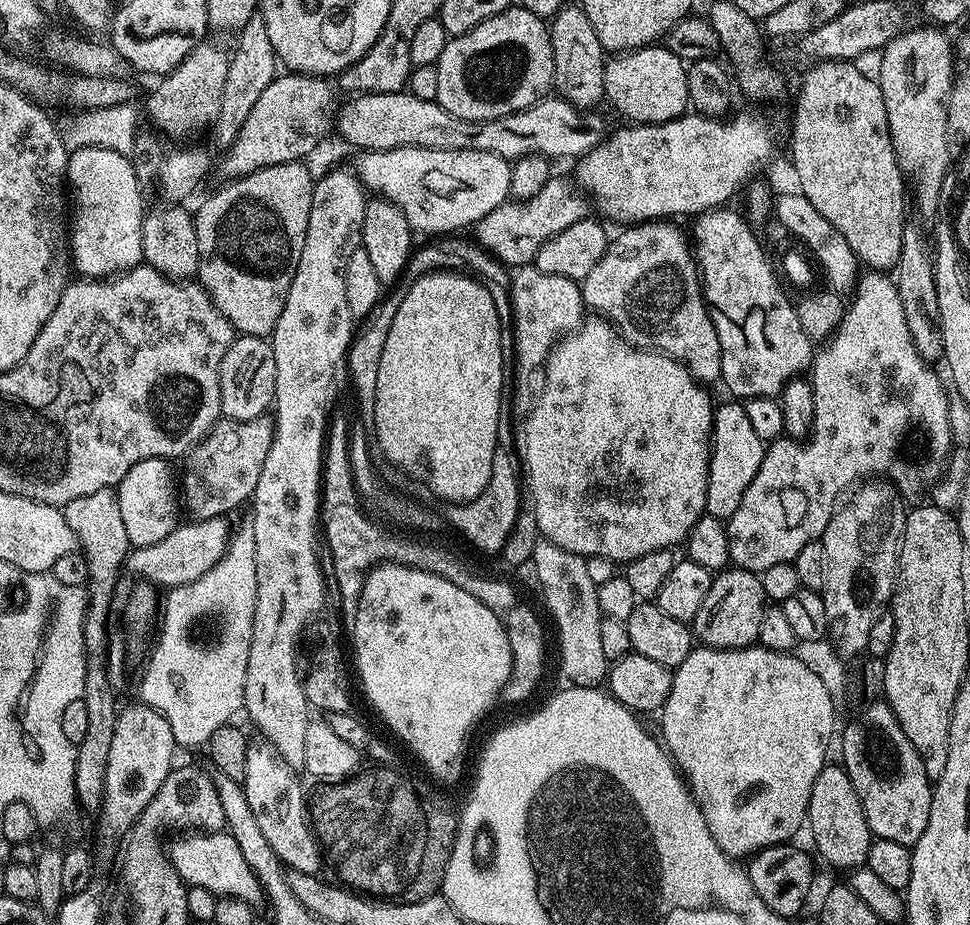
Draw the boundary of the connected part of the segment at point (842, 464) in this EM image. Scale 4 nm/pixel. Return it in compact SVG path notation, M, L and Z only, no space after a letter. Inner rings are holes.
M884 270L865 271L856 281L852 298L852 301L850 299L847 301L844 317L840 319L840 325L836 331L819 345L818 351L812 357L810 379L814 390L814 410L817 412L812 433L808 435L807 440L781 438L771 441L765 447L762 466L758 466L758 474L754 474L754 482L750 482L750 486L746 486L746 494L742 494L742 502L738 505L738 510L734 510L734 514L726 521L728 541L730 542L730 561L737 568L744 568L748 572L759 574L770 570L770 566L778 566L778 562L793 563L798 550L802 550L802 546L823 537L826 526L836 513L845 493L869 478L893 480L893 482L888 482L894 485L895 491L901 497L920 496L927 488L932 488L939 482L940 475L943 474L944 467L948 464L948 455L952 452L952 412L948 409L948 396L944 393L944 384L940 381L939 374L932 369L935 367L929 361L924 360L922 354L918 354L918 346L914 346L914 338L910 338L910 326L906 324L906 313L902 308L902 298L895 279ZM824 412L856 412L856 424L851 424L850 421L843 420L840 416L827 416Z

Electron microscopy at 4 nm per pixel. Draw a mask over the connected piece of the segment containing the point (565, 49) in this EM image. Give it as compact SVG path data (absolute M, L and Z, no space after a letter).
M569 6L551 17L550 46L552 47L552 82L559 99L570 102L575 108L592 110L599 100L605 99L604 66L606 53L602 42L598 42L598 34L594 34L594 26L590 26L590 18L586 18L583 8Z

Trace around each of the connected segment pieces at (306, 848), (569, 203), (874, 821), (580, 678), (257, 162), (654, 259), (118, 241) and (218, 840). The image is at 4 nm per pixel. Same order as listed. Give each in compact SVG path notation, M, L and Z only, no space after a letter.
M256 738L249 743L246 750L246 774L242 783L246 802L250 802L250 810L254 810L258 827L262 829L266 842L270 842L274 854L278 854L285 869L314 876L321 871L322 848L310 823L309 801L304 801L304 788L296 781L296 776L294 769L267 740Z
M553 174L546 186L542 186L542 190L534 194L534 198L505 202L502 206L490 210L486 218L474 225L475 242L509 269L515 270L531 265L538 250L542 250L548 239L554 234L562 234L566 226L574 226L574 222L589 215L589 197L569 177L568 180L560 174Z
M892 730L892 733L848 732L844 736L844 749L841 750L840 756L850 782L854 782L854 790L862 802L862 814L866 814L866 822L873 837L878 840L902 842L909 846L916 844L918 838L922 838L922 830L926 830L926 822L930 818L933 781L929 780L926 766L922 766L922 758L918 758L918 750L910 746L906 734L899 730Z
M540 539L536 544L534 554L531 558L531 565L534 566L536 576L540 582L542 592L546 598L546 604L550 614L557 626L559 648L560 648L560 666L575 687L597 687L603 683L607 677L608 661L601 641L601 622L603 613L600 611L597 602L598 586L591 581L586 569L586 558L574 554L572 551L562 550L561 547L549 540Z
M280 74L262 90L250 118L235 133L232 145L224 156L225 177L245 176L254 170L279 164L295 164L303 161L334 128L334 113L337 111L337 93L327 79L303 74Z
M641 222L625 227L620 233L611 237L606 254L602 256L598 262L598 266L594 266L594 270L590 270L590 274L586 274L584 280L579 281L580 293L584 299L585 309L592 308L597 317L603 318L620 333L620 336L627 344L634 348L642 348L646 352L661 352L663 356L669 356L688 367L688 372L701 385L712 386L720 380L720 367L722 366L722 350L718 346L718 330L714 330L714 322L708 316L708 304L704 301L704 286L700 282L700 270L696 267L696 257L694 255L693 245L690 243L689 237L680 228L675 228L672 222Z
M78 148L69 155L68 158L68 179L70 185L70 200L76 203L76 209L70 212L70 264L73 269L76 268L81 277L84 278L111 278L119 276L122 272L129 272L130 269L137 267L143 261L142 254L142 222L146 215L146 197L140 187L140 179L136 176L135 163L128 156L118 154L114 150L102 150L101 148Z
M228 831L201 832L180 834L176 841L167 845L166 851L172 861L174 870L188 886L202 886L202 890L210 890L217 896L238 898L253 906L265 903L264 888L250 866L246 866L246 858L242 858L242 850L238 850L238 842Z

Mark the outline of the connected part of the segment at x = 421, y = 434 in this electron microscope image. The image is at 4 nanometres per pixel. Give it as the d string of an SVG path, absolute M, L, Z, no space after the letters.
M433 270L425 276L417 276L408 284L406 298L402 298L402 306L398 306L398 314L394 314L394 326L390 326L390 334L386 336L388 348L383 348L384 360L379 360L380 400L376 400L376 420L380 420L380 440L384 440L384 448L388 448L388 456L392 456L392 460L400 460L404 468L412 468L412 472L420 472L420 476L424 476L424 480L428 480L428 484L432 484L436 492L444 492L444 496L452 496L452 500L472 500L492 477L498 426L502 423L500 391L504 388L506 342L500 333L498 310L494 310L494 298L490 298L490 290L486 290L486 286L482 286L472 275L459 270Z

